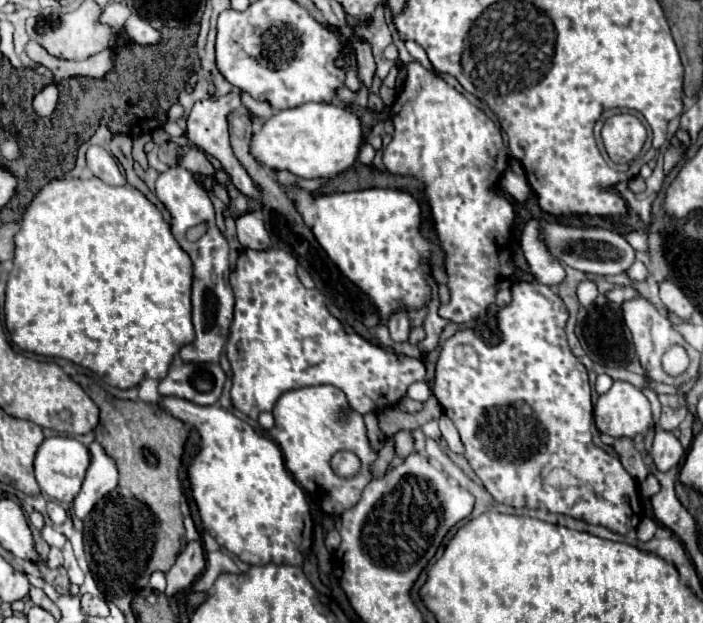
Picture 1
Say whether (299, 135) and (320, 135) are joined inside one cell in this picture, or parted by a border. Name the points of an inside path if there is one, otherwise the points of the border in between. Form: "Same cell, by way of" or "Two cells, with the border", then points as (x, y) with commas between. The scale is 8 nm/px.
Same cell, by way of (309, 138)

